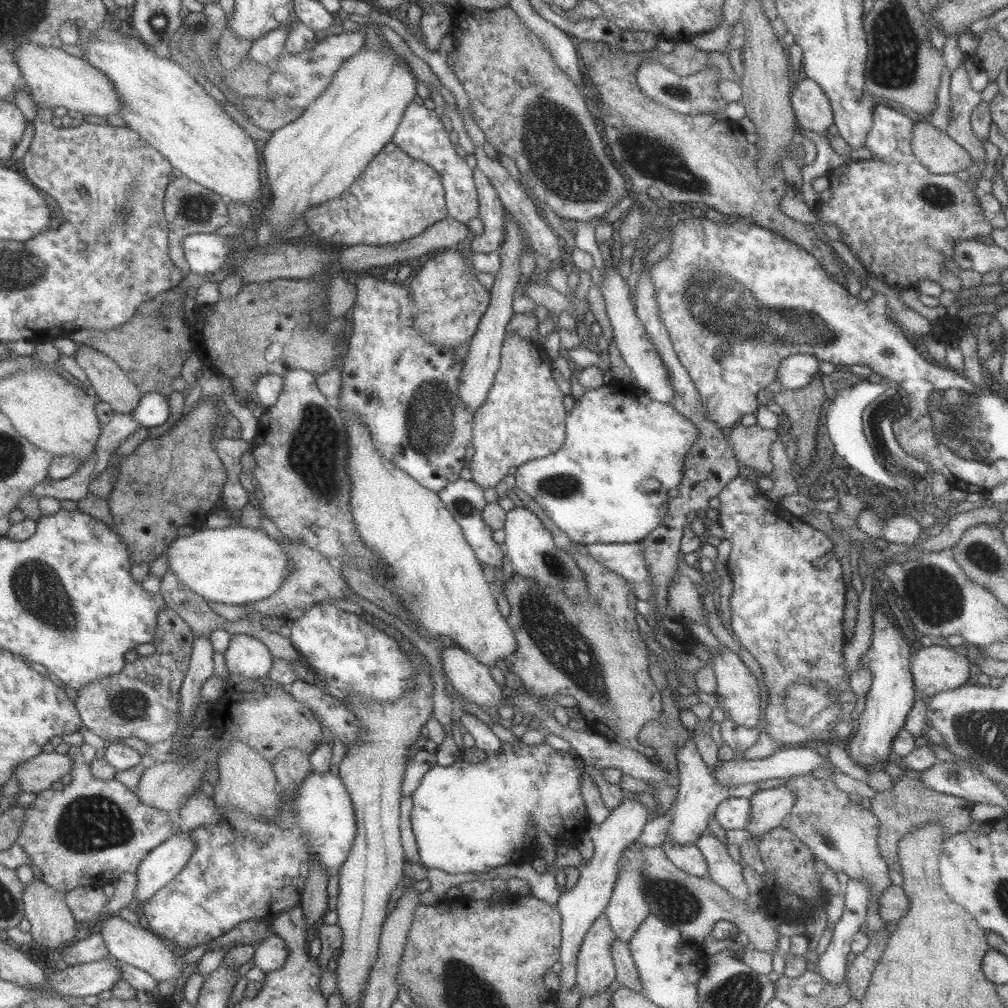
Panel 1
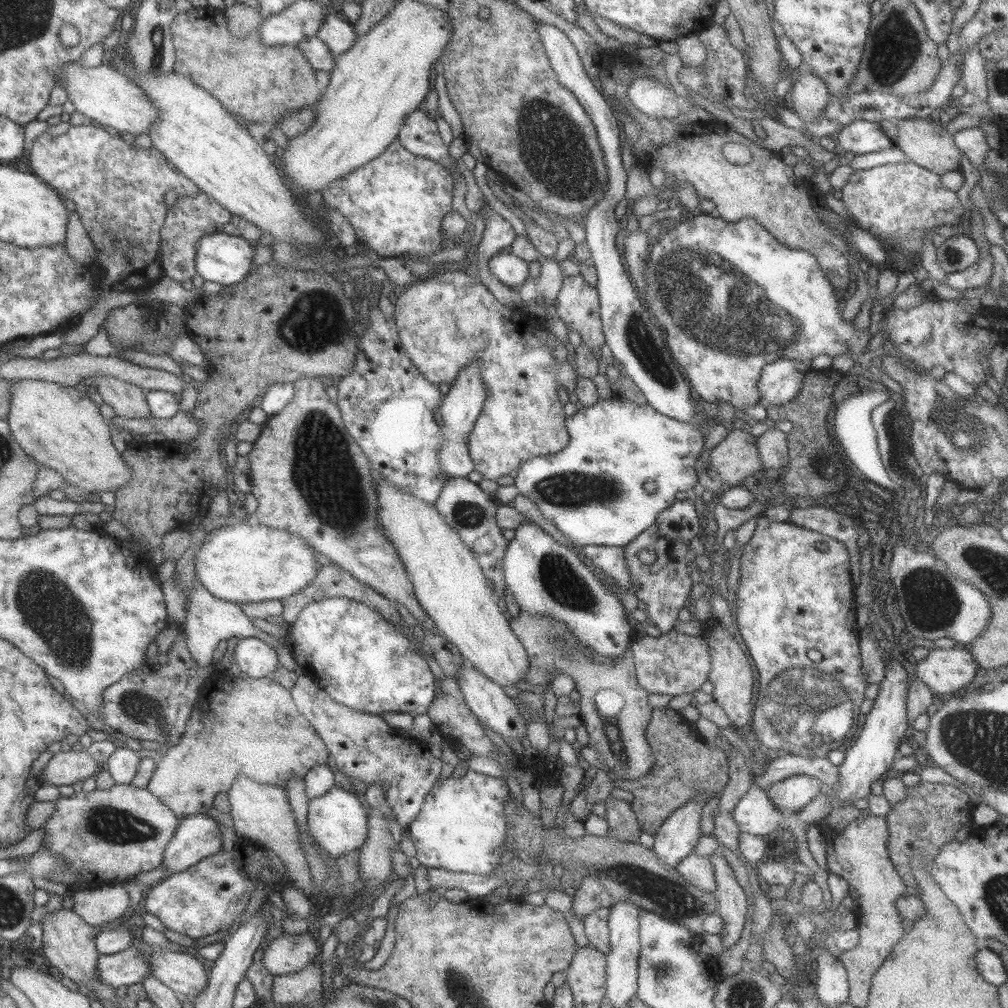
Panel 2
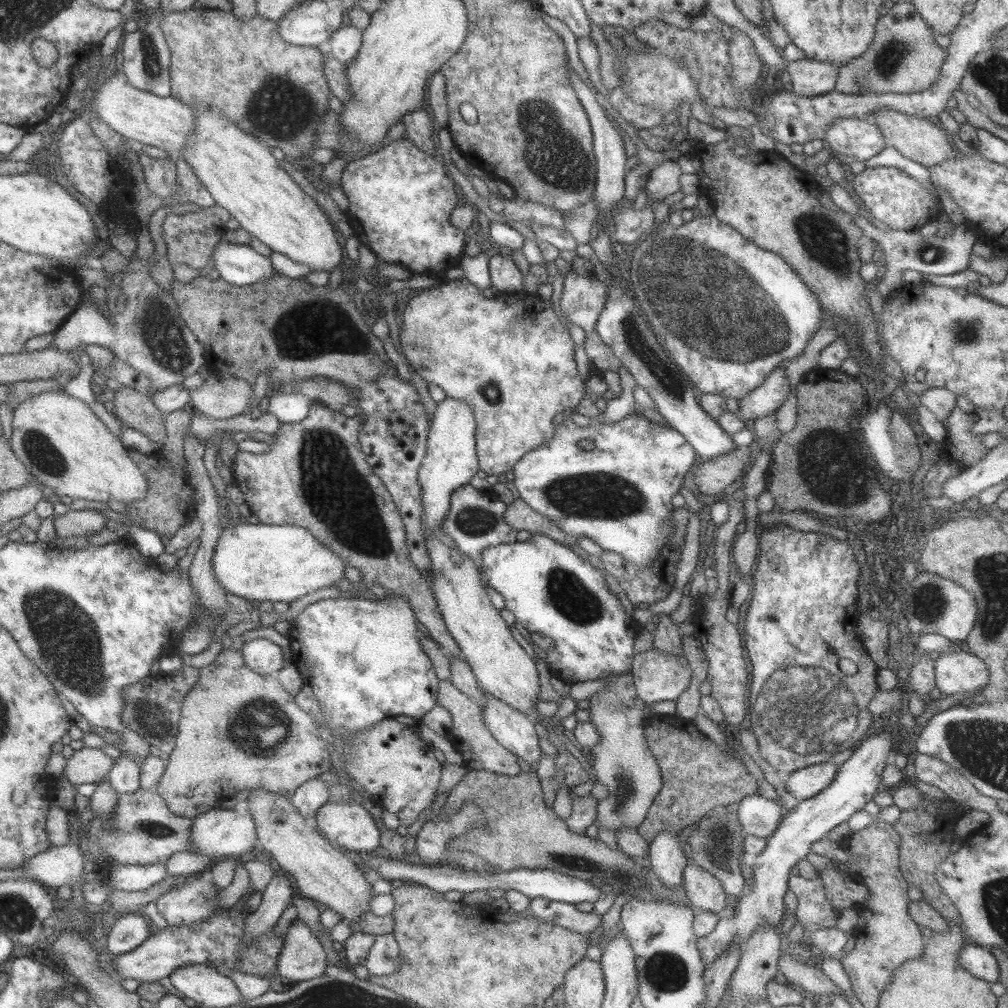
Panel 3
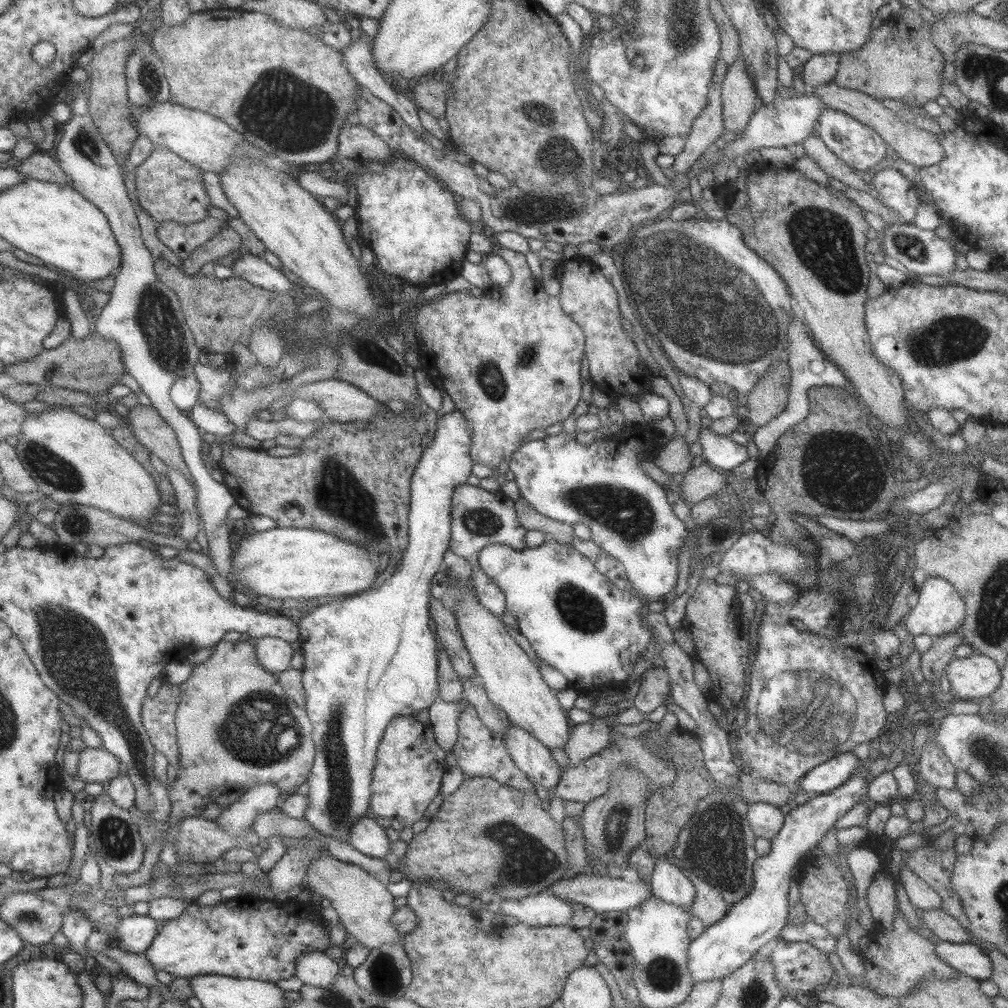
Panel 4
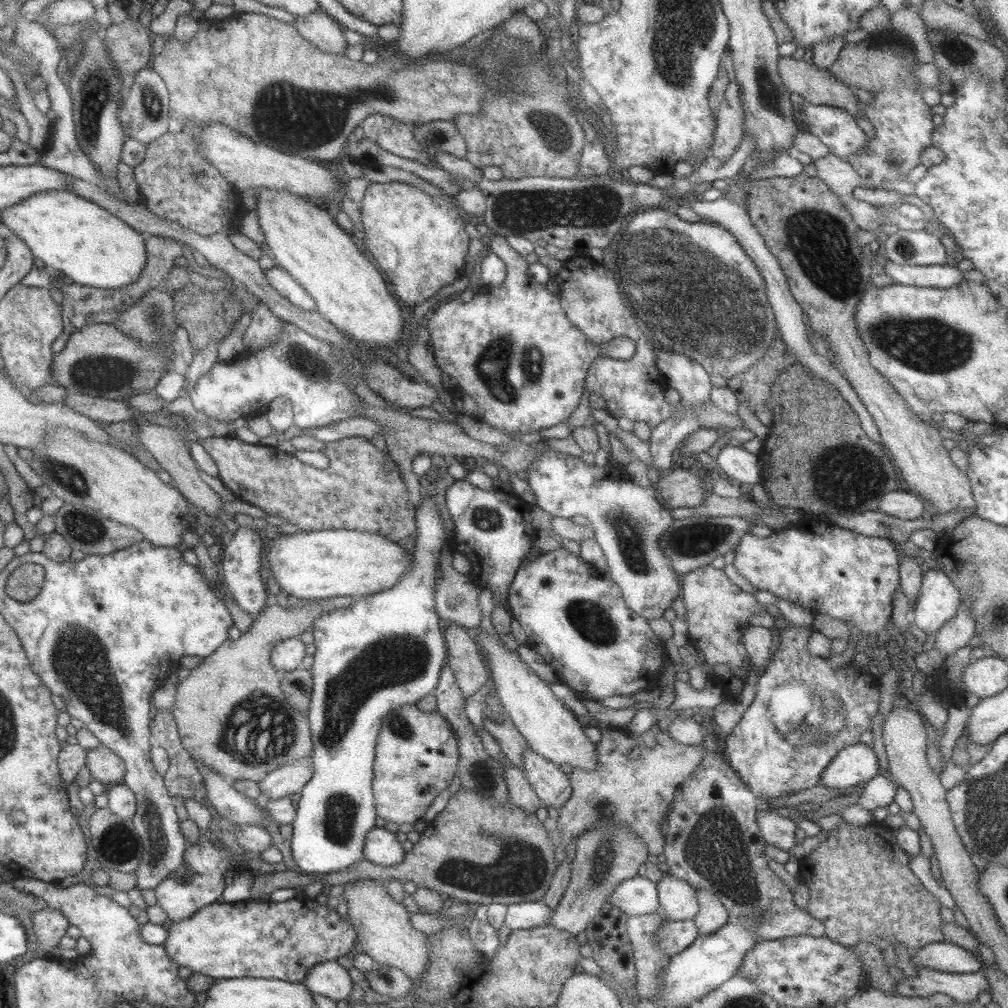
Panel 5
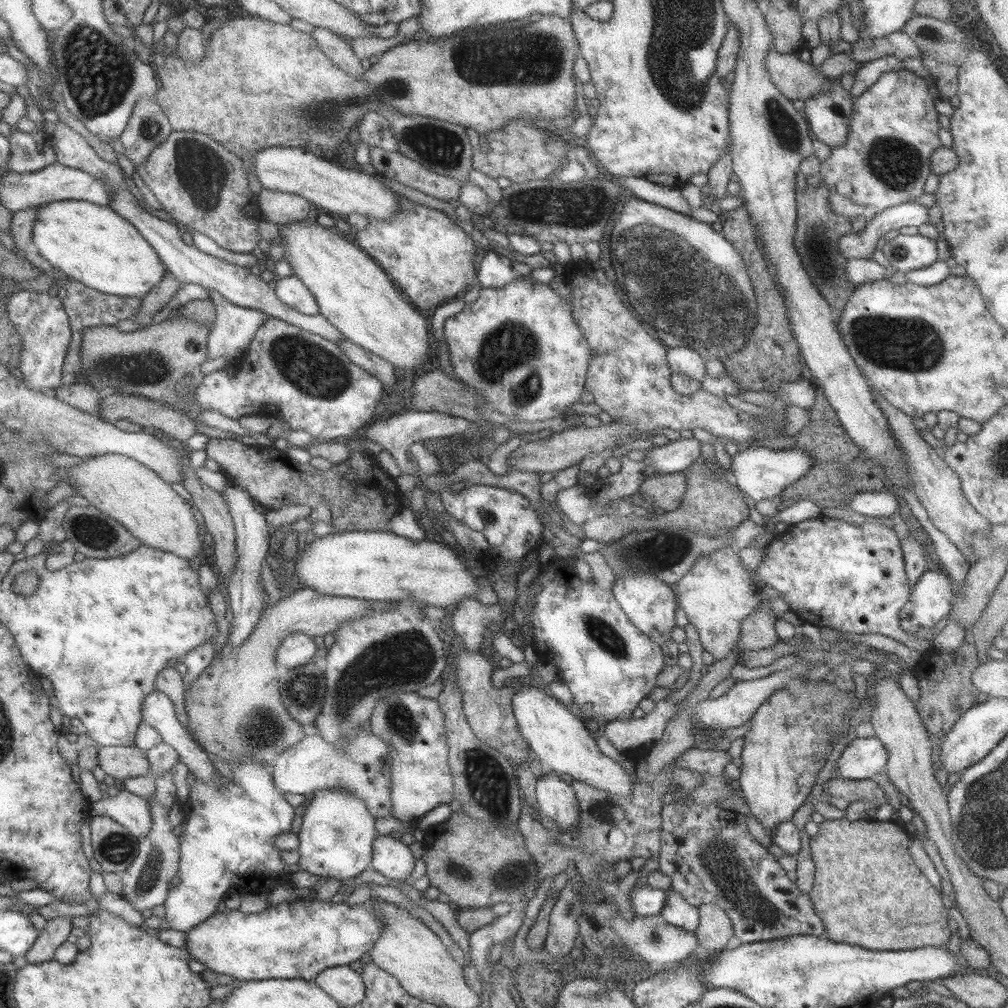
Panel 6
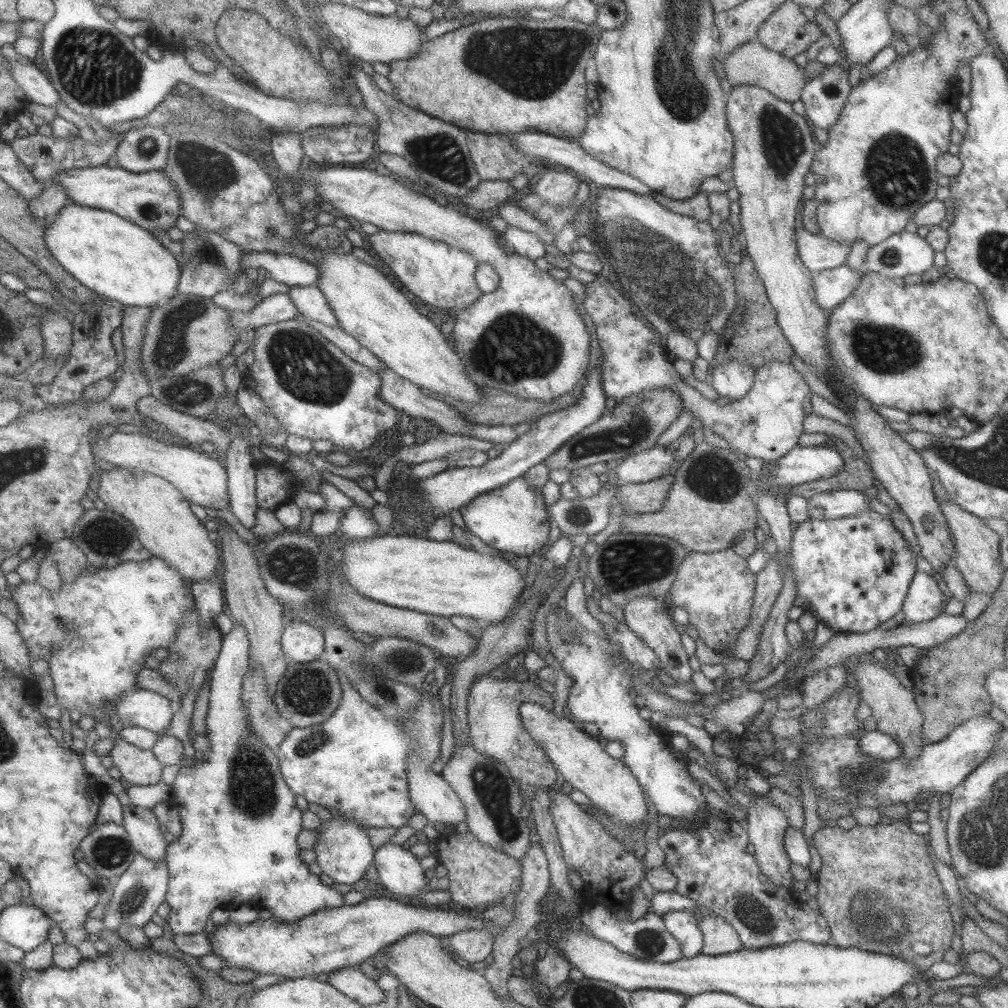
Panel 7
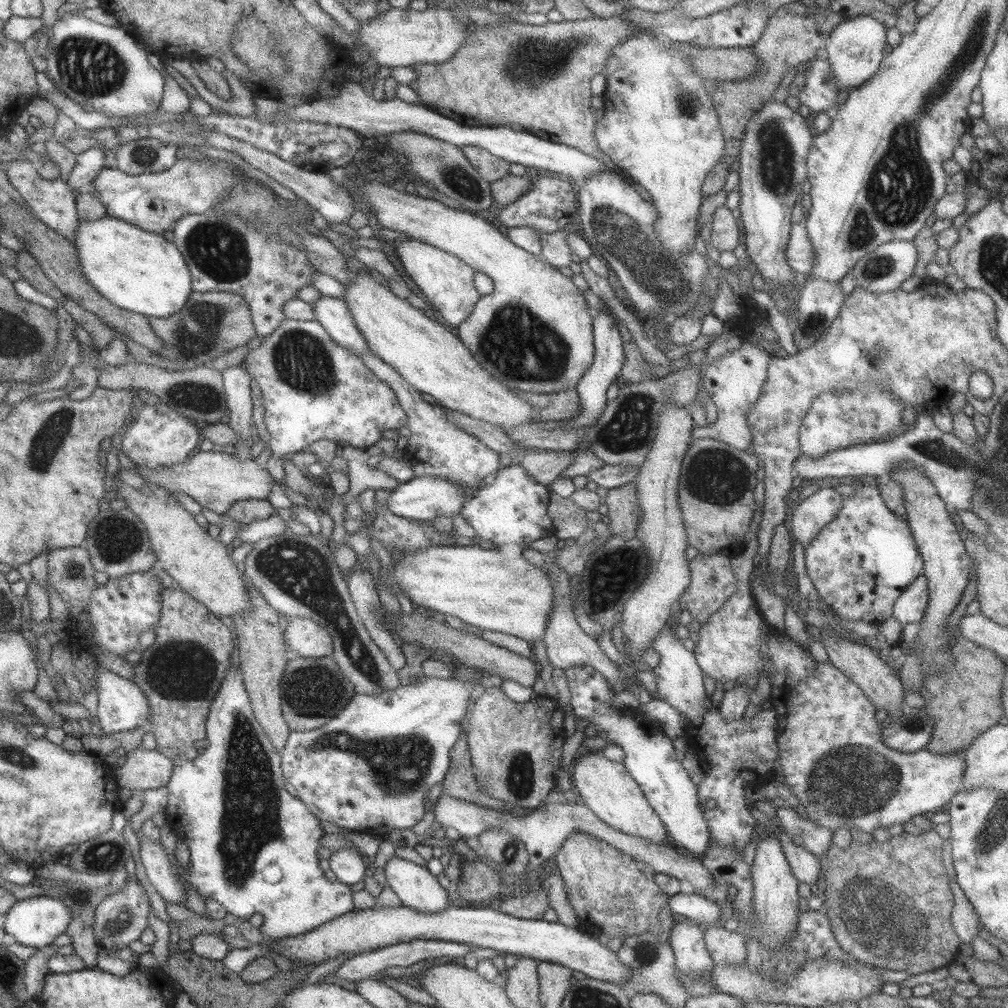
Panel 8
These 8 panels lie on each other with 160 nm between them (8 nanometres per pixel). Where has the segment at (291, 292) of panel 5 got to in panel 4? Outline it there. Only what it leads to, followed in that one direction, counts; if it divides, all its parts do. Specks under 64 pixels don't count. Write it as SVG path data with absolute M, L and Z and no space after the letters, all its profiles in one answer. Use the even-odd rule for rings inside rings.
M249 253L239 255L230 266L232 274L238 279L245 279L255 286L275 292L287 292L293 289L301 293L301 284L289 281L279 269L271 267L262 256Z

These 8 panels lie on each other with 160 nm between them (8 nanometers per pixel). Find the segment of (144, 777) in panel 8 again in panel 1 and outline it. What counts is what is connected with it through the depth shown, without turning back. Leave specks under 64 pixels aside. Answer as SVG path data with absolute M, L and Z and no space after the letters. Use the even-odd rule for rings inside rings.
M41 751L29 760L14 766L11 778L16 780L20 791L36 793L49 789L52 782L69 772L71 765L66 753Z

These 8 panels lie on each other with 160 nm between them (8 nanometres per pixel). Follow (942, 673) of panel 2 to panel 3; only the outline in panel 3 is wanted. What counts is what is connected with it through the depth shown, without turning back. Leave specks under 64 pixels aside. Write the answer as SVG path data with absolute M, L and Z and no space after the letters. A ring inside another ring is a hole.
M966 649L940 653L933 663L935 686L945 694L968 694L988 683L982 660Z

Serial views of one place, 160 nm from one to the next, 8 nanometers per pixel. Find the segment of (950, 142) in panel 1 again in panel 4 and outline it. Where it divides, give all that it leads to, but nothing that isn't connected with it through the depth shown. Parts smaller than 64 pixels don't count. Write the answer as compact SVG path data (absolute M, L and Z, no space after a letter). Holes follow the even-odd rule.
M833 80L823 86L818 86L812 94L817 95L827 107L844 112L861 122L861 124L872 128L885 141L885 144L896 152L897 157L906 163L921 168L932 166L942 161L944 150L939 144L938 135L928 130L914 127L913 123L900 119L897 115L894 115L893 111L883 107L872 96L858 90L849 90L836 86Z

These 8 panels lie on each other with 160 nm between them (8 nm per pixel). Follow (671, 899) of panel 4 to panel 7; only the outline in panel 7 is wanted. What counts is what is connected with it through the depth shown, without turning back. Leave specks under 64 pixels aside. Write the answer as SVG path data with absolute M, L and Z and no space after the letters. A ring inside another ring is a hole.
M667 912L661 916L667 932L679 942L683 958L691 958L700 953L703 941L698 927L699 914L696 912Z

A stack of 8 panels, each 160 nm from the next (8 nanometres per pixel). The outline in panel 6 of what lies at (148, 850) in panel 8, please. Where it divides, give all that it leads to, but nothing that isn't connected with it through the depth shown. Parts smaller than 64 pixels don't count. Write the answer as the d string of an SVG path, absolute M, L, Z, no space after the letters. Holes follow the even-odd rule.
M126 789L118 790L114 796L98 799L89 804L89 815L112 818L137 840L145 838L151 819L146 799Z

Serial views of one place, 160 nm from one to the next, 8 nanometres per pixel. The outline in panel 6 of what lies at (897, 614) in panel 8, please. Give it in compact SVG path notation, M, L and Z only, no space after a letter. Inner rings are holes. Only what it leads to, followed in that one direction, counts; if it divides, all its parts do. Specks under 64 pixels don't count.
M928 567L911 587L909 617L919 628L931 629L948 615L955 595L955 587L949 576Z

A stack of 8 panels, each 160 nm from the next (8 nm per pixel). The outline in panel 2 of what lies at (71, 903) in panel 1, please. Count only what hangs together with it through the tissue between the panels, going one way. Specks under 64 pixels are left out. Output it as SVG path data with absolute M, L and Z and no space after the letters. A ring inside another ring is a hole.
M119 885L81 890L69 897L73 900L71 911L89 926L109 922L113 916L123 914L129 906L129 896Z

